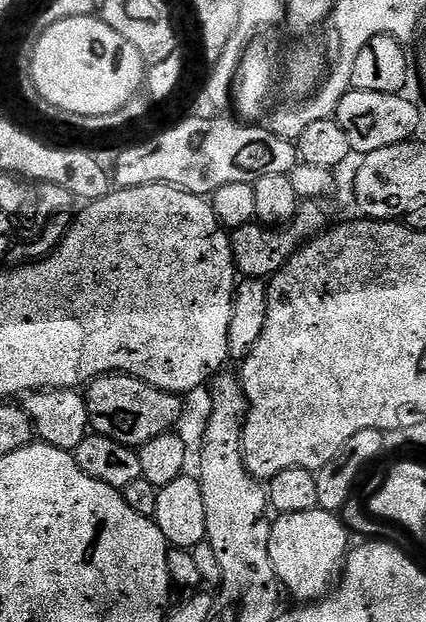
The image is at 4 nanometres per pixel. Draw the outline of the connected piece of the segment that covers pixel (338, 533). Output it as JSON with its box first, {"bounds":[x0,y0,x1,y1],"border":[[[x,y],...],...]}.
{"bounds":[269,511,351,605],"border":[[[308,511],[277,515],[272,520],[269,538],[271,565],[284,590],[302,604],[308,605],[325,598],[334,590],[345,569],[345,560],[351,550],[351,532],[332,511]]]}

